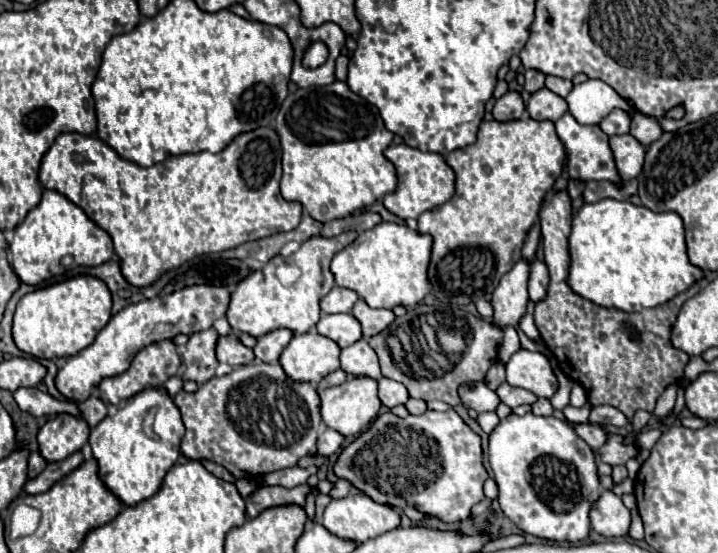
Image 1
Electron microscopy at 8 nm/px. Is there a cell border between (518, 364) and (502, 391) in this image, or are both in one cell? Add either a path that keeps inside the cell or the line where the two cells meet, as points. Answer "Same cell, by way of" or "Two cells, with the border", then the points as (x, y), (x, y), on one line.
Two cells, with the border (506, 381), (511, 386), (529, 390), (529, 392), (533, 392), (538, 397)

